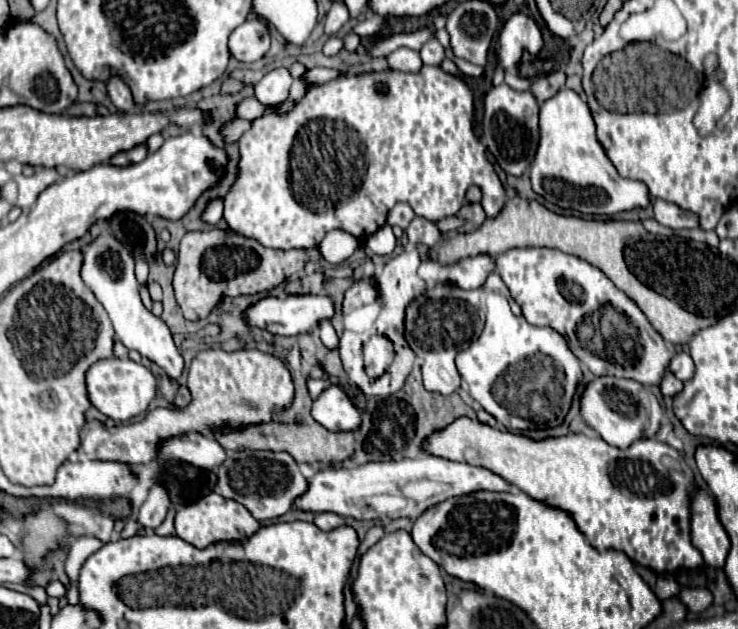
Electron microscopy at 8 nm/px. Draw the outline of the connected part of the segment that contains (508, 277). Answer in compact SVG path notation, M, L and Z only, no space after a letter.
M514 248L506 254L494 256L494 262L498 274L510 288L512 298L520 304L524 318L534 326L550 326L556 332L560 332L568 340L568 346L574 352L574 356L582 364L586 364L592 374L632 378L644 386L660 382L672 358L670 346L652 328L644 312L624 292L620 292L598 268L590 266L588 262L576 256L568 256L552 248Z

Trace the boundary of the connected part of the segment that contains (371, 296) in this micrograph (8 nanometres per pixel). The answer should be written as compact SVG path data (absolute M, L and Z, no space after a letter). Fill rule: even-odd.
M362 280L362 282L354 282L346 294L344 294L344 302L342 302L342 314L350 314L356 308L362 308L366 304L376 302L376 288L372 286L372 280Z

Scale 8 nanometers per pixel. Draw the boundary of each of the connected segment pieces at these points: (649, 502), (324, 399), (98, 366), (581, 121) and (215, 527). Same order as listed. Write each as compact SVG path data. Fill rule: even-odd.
M460 416L446 428L440 428L438 432L426 436L426 440L422 442L422 450L446 460L488 468L502 476L506 482L518 486L528 496L570 512L580 532L598 552L620 550L634 564L650 568L656 574L672 574L682 568L694 570L704 564L702 554L690 542L690 494L696 488L696 480L684 456L664 442L642 438L628 448L614 448L600 436L590 432L570 432L558 438L534 440L524 434L498 430L482 424L480 420Z
M332 384L314 400L312 418L328 430L356 430L360 426L360 412L342 390L342 386Z
M106 358L92 364L86 372L86 392L94 408L98 408L106 418L116 422L126 422L146 410L150 400L156 396L156 378L142 364L130 358Z
M570 88L558 90L540 104L538 152L530 164L532 190L548 202L582 214L616 214L650 204L644 182L622 178L596 140L596 126L586 102ZM574 206L574 208L572 208Z
M216 492L204 496L196 504L190 504L190 506L184 506L182 510L178 510L174 524L176 524L176 536L196 548L206 548L208 544L212 544L216 540L244 542L248 536L252 536L260 528L260 524L252 518L252 514L242 504L238 504L234 500L226 500Z

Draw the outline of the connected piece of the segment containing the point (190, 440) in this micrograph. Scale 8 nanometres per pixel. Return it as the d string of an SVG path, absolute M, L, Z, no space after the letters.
M186 432L182 436L174 436L174 440L166 440L166 444L158 448L158 454L168 460L178 460L208 470L222 464L226 458L224 448L214 438L202 436L200 432Z

